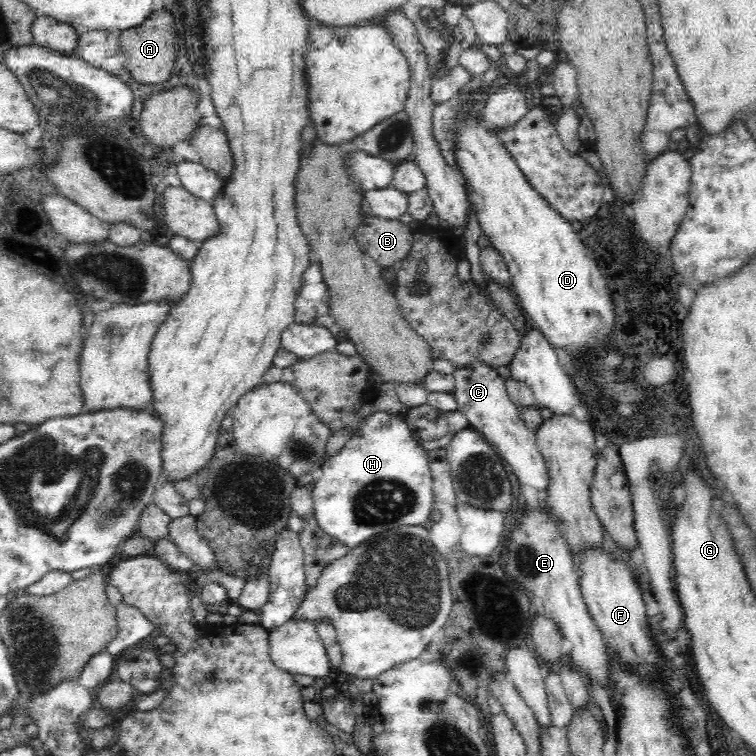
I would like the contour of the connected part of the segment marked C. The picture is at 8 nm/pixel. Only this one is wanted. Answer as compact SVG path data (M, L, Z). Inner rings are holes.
M473 362L468 366L458 367L453 373L453 379L452 393L457 400L460 412L467 418L470 428L494 449L498 449L498 454L511 466L517 480L529 494L547 490L550 478L543 454L536 444L535 432L529 430L520 418L519 406L510 400L504 386L504 378L486 363Z

